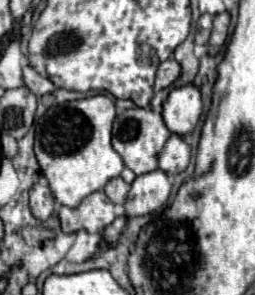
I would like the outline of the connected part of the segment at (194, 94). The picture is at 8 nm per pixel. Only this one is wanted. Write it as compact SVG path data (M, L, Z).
M194 83L176 87L168 93L162 107L164 107L162 117L166 127L172 133L186 135L196 127L202 115L202 93Z

